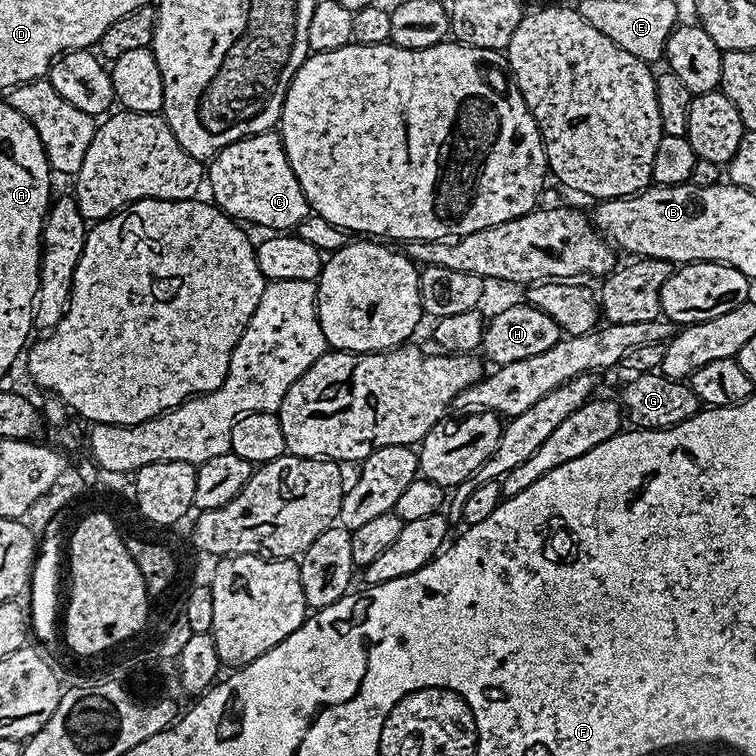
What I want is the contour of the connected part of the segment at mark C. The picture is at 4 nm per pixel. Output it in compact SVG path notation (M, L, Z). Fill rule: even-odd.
M276 130L259 132L221 148L215 156L211 157L207 165L206 184L208 188L212 187L211 199L221 212L240 222L249 220L250 223L257 224L260 228L268 228L264 230L271 230L276 234L291 233L310 215L308 199L286 158L284 143L279 131Z

